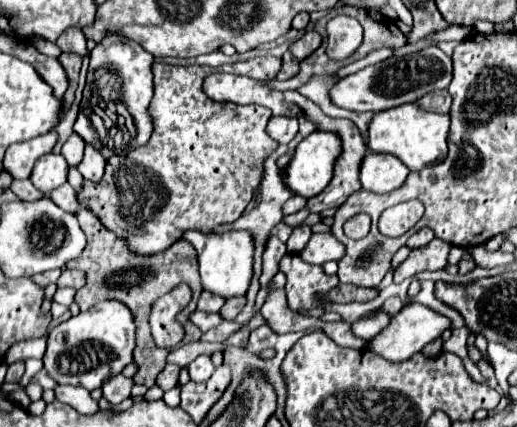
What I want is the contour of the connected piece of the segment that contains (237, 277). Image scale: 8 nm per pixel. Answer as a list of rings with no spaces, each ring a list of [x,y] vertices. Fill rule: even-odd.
[[[185,231],[183,237],[195,249],[199,249],[199,273],[203,289],[221,295],[225,299],[235,295],[245,295],[253,277],[253,235],[249,231],[223,231],[223,233],[203,233],[203,231]]]

